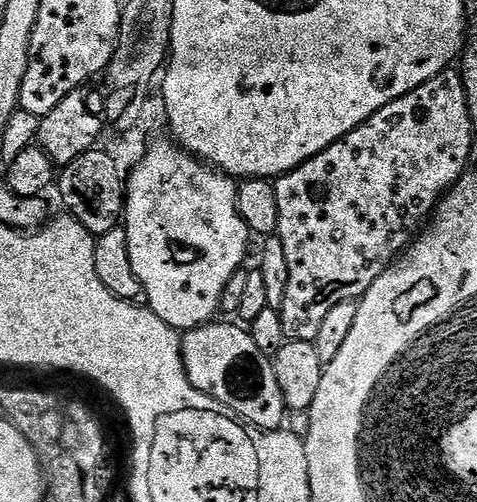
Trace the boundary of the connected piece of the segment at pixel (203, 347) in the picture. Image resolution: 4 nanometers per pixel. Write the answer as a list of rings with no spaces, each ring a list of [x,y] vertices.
[[[215,319],[181,334],[186,377],[196,391],[204,391],[204,395],[224,403],[247,425],[265,430],[282,429],[288,410],[284,395],[280,395],[280,383],[276,383],[273,360],[256,347],[249,328],[233,324]]]

